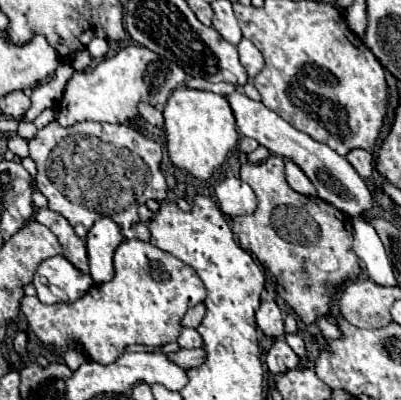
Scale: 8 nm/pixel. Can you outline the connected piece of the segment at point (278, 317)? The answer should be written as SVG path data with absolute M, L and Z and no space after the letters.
M275 300L263 302L259 306L255 318L257 318L257 326L263 330L263 334L273 336L273 338L285 334L283 332L283 314L281 314L281 310L279 310L279 306L277 306Z

